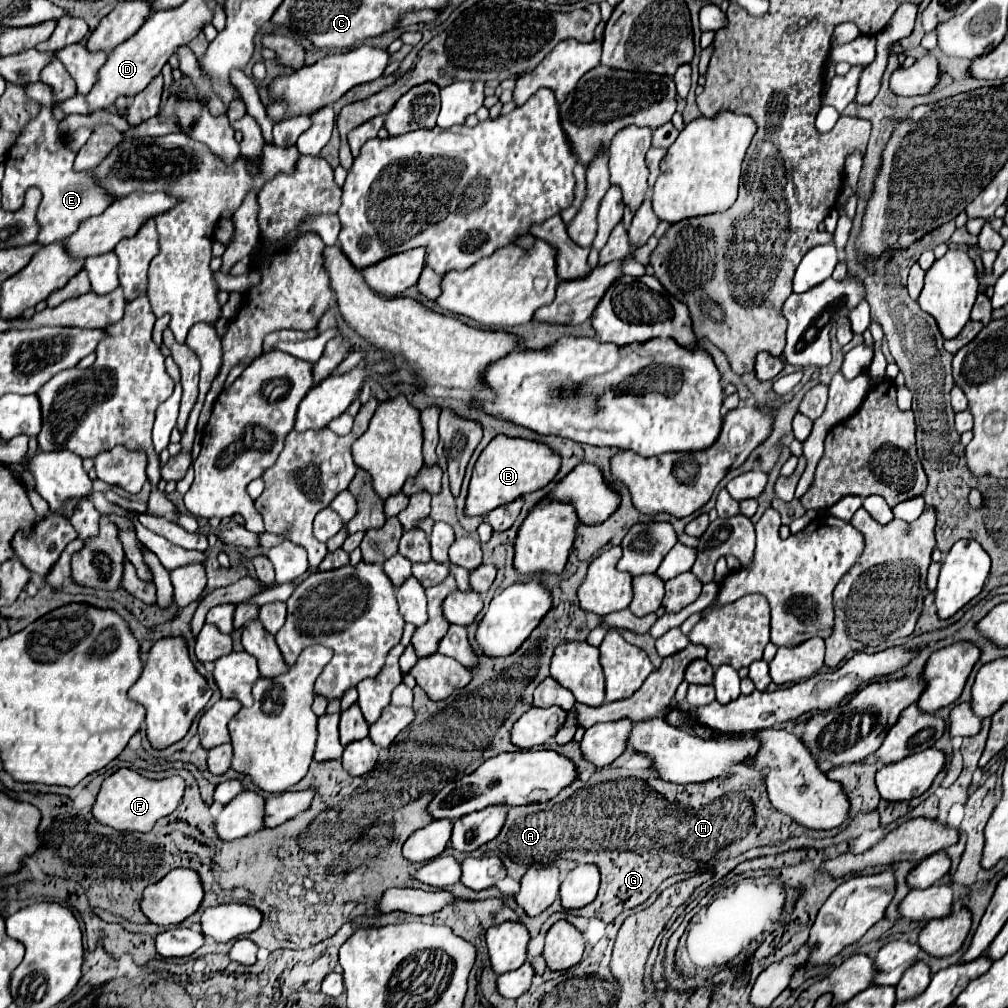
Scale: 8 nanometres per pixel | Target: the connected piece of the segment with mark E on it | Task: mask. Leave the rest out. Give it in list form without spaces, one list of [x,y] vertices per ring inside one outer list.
[[[49,105],[41,107],[39,115],[21,129],[17,141],[9,149],[5,161],[5,179],[1,183],[3,209],[17,211],[23,205],[25,191],[29,187],[39,187],[43,199],[37,211],[37,223],[39,223],[37,243],[41,245],[63,241],[65,237],[73,235],[83,221],[101,215],[115,201],[115,195],[111,195],[101,185],[101,181],[93,175],[93,171],[73,169],[75,155],[77,153],[71,151],[71,147],[65,141],[65,135],[59,131],[59,121],[53,117],[53,109]]]

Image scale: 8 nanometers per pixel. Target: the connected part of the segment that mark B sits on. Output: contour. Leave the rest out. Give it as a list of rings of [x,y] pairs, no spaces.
[[[497,435],[483,449],[483,453],[479,455],[479,459],[475,463],[465,513],[467,515],[487,515],[489,511],[493,511],[501,505],[509,505],[515,499],[527,495],[527,493],[533,493],[533,491],[545,487],[549,481],[553,481],[559,467],[561,467],[559,453],[549,451],[549,447],[545,443]]]

